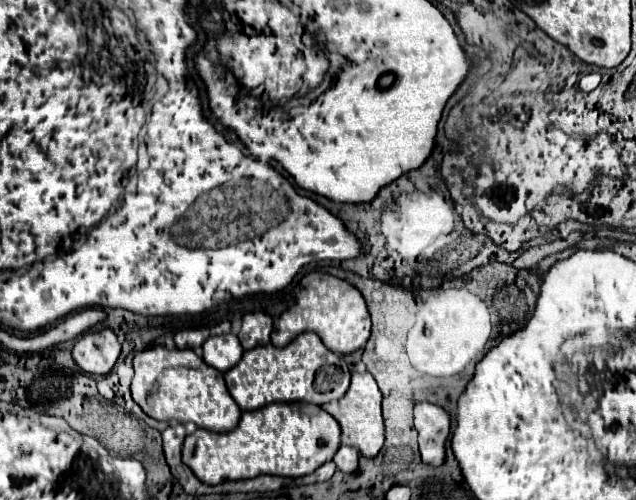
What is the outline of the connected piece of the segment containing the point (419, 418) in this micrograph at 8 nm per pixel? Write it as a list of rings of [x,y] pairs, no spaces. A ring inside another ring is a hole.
[[[432,403],[414,405],[414,427],[418,431],[418,445],[424,463],[442,465],[444,443],[450,433],[450,415]]]

